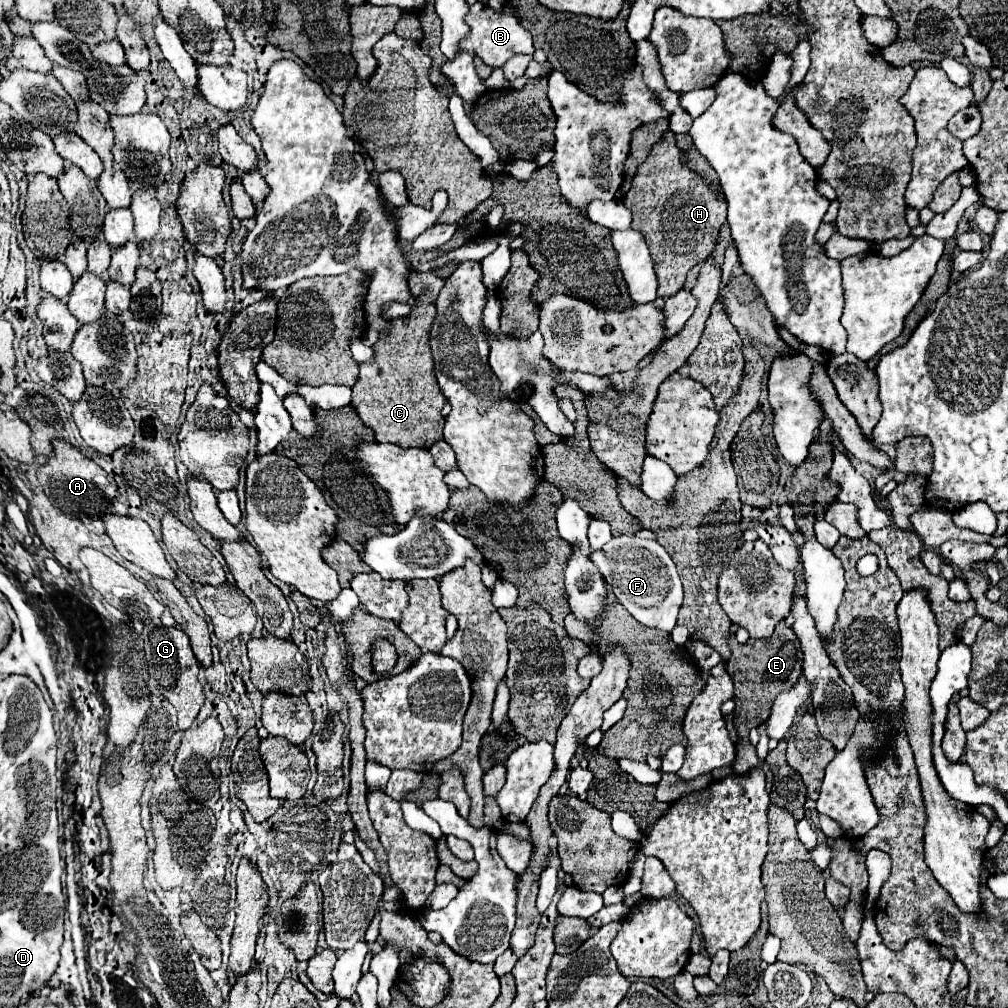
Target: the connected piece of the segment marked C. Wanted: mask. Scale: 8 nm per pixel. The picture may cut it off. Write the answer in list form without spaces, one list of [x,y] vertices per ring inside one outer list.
[[[423,290],[417,298],[413,298],[411,304],[411,314],[409,322],[405,324],[403,318],[393,320],[389,338],[381,338],[375,342],[373,350],[377,358],[371,364],[361,364],[359,366],[359,380],[353,386],[353,400],[351,406],[359,414],[359,418],[375,430],[375,440],[377,442],[389,442],[389,444],[399,444],[405,448],[429,448],[433,442],[443,438],[443,426],[445,418],[441,416],[443,406],[447,404],[447,398],[443,396],[439,382],[435,378],[435,364],[433,364],[433,354],[429,346],[429,330],[435,320],[435,304],[431,304],[431,294]]]

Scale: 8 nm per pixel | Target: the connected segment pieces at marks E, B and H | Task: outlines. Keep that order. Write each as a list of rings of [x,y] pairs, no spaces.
[[[781,620],[775,628],[775,634],[763,642],[763,640],[753,640],[749,638],[745,644],[739,644],[735,634],[729,634],[729,648],[731,648],[731,658],[727,660],[727,672],[735,684],[735,726],[739,728],[739,742],[737,742],[737,758],[733,762],[733,770],[737,774],[749,774],[751,770],[761,770],[766,778],[766,790],[771,792],[773,787],[773,772],[767,762],[759,760],[755,754],[755,746],[749,744],[749,730],[765,722],[771,712],[771,704],[777,698],[777,694],[785,692],[793,682],[803,672],[803,650],[801,644],[793,632],[793,628],[787,626],[785,620]]]
[[[477,2],[477,4],[473,4],[469,8],[469,14],[467,14],[465,20],[471,26],[471,34],[461,44],[461,48],[465,52],[473,52],[475,56],[479,56],[487,66],[499,68],[499,66],[503,66],[515,54],[533,54],[535,52],[535,46],[533,46],[529,30],[525,30],[515,16],[497,14],[493,8],[483,6],[481,2]]]
[[[673,132],[665,134],[665,138],[653,146],[647,160],[637,168],[623,204],[633,212],[631,228],[643,234],[651,250],[659,278],[657,296],[665,300],[675,296],[683,288],[687,272],[709,258],[719,244],[719,230],[727,222],[727,206],[683,164],[683,154],[677,150]]]

